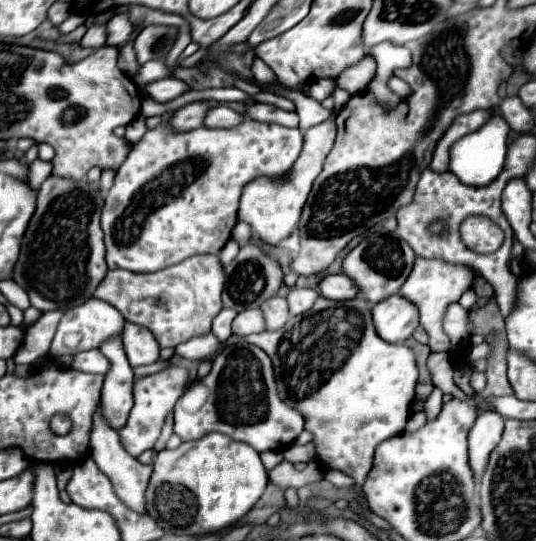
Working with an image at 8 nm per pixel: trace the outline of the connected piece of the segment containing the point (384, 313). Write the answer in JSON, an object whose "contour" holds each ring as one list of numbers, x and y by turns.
{"contour":[[400,295,376,303,372,317,376,333,388,343,404,343,418,327,418,311]]}

